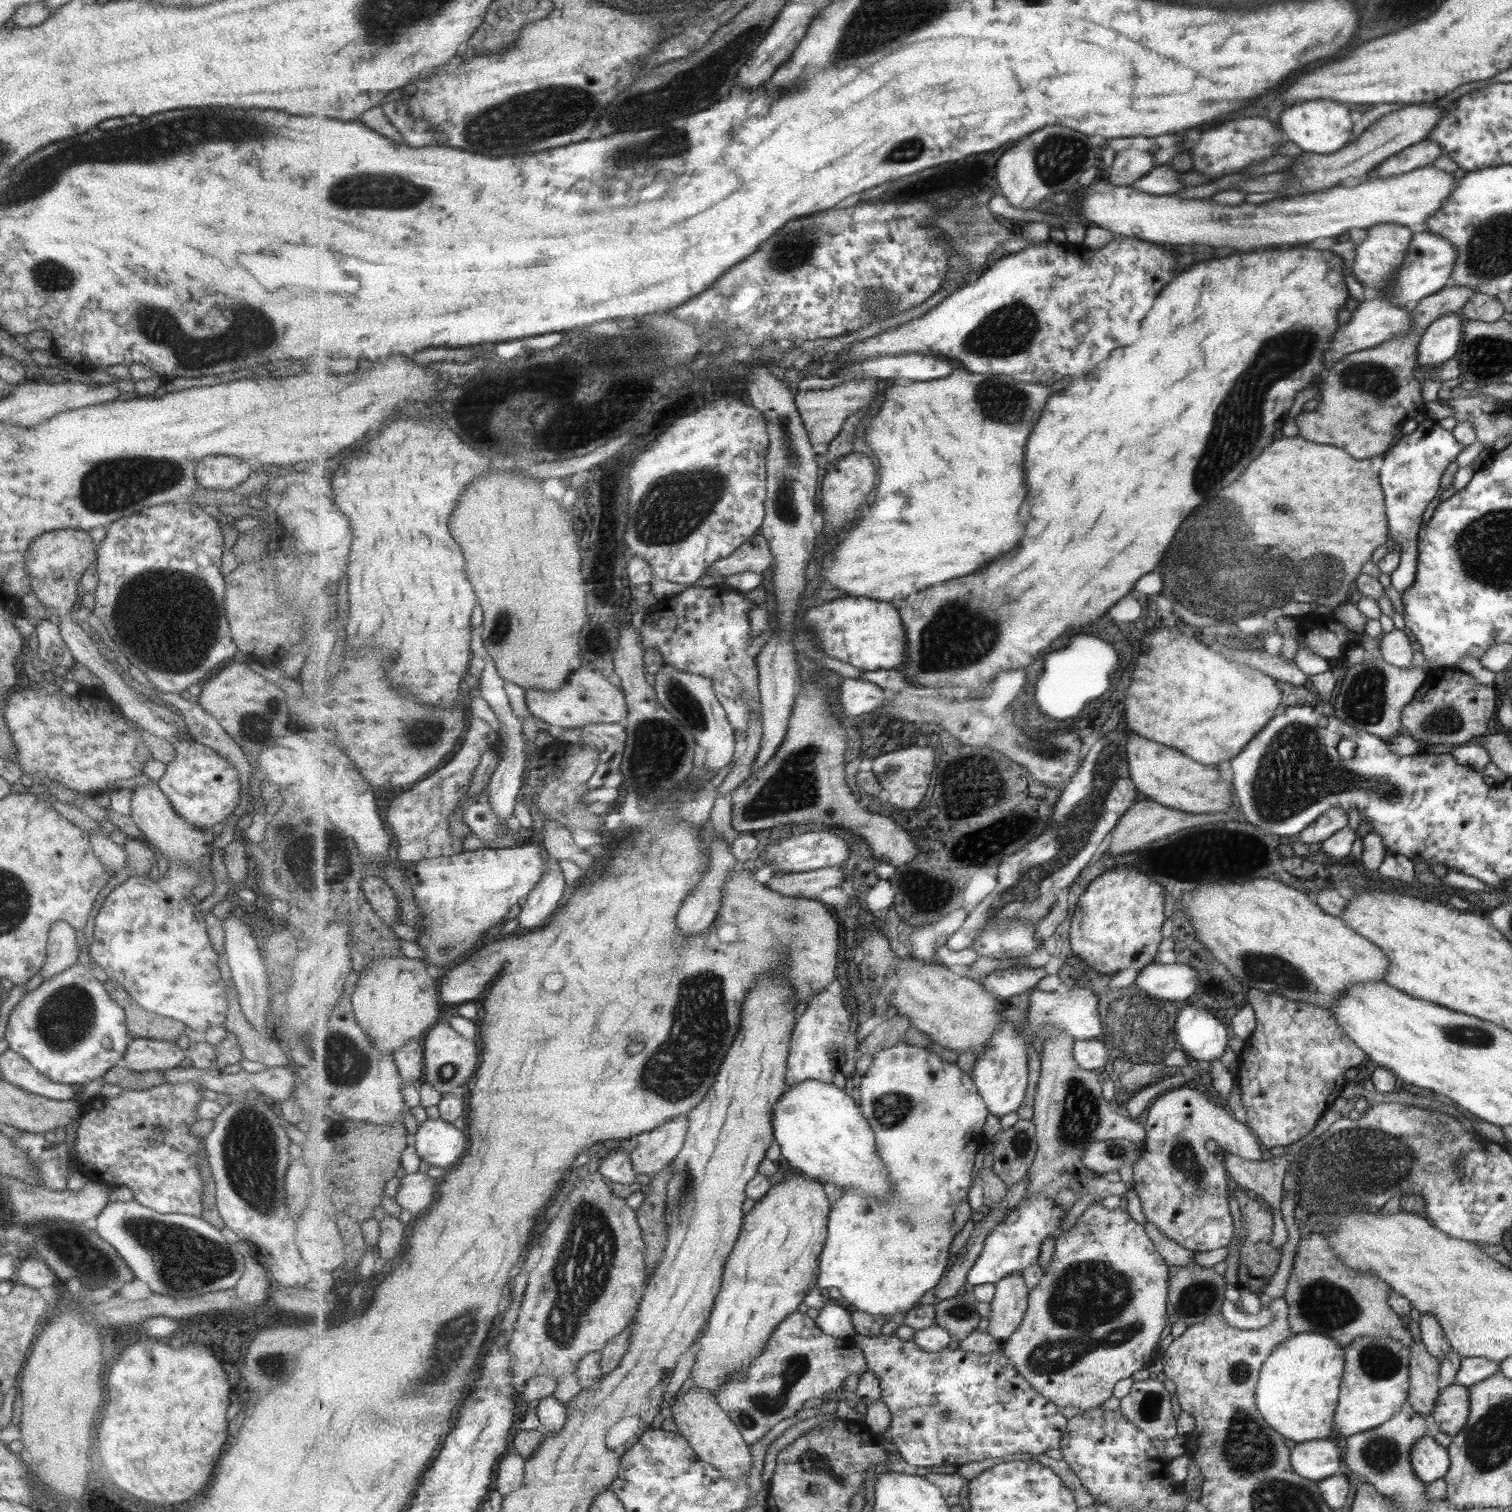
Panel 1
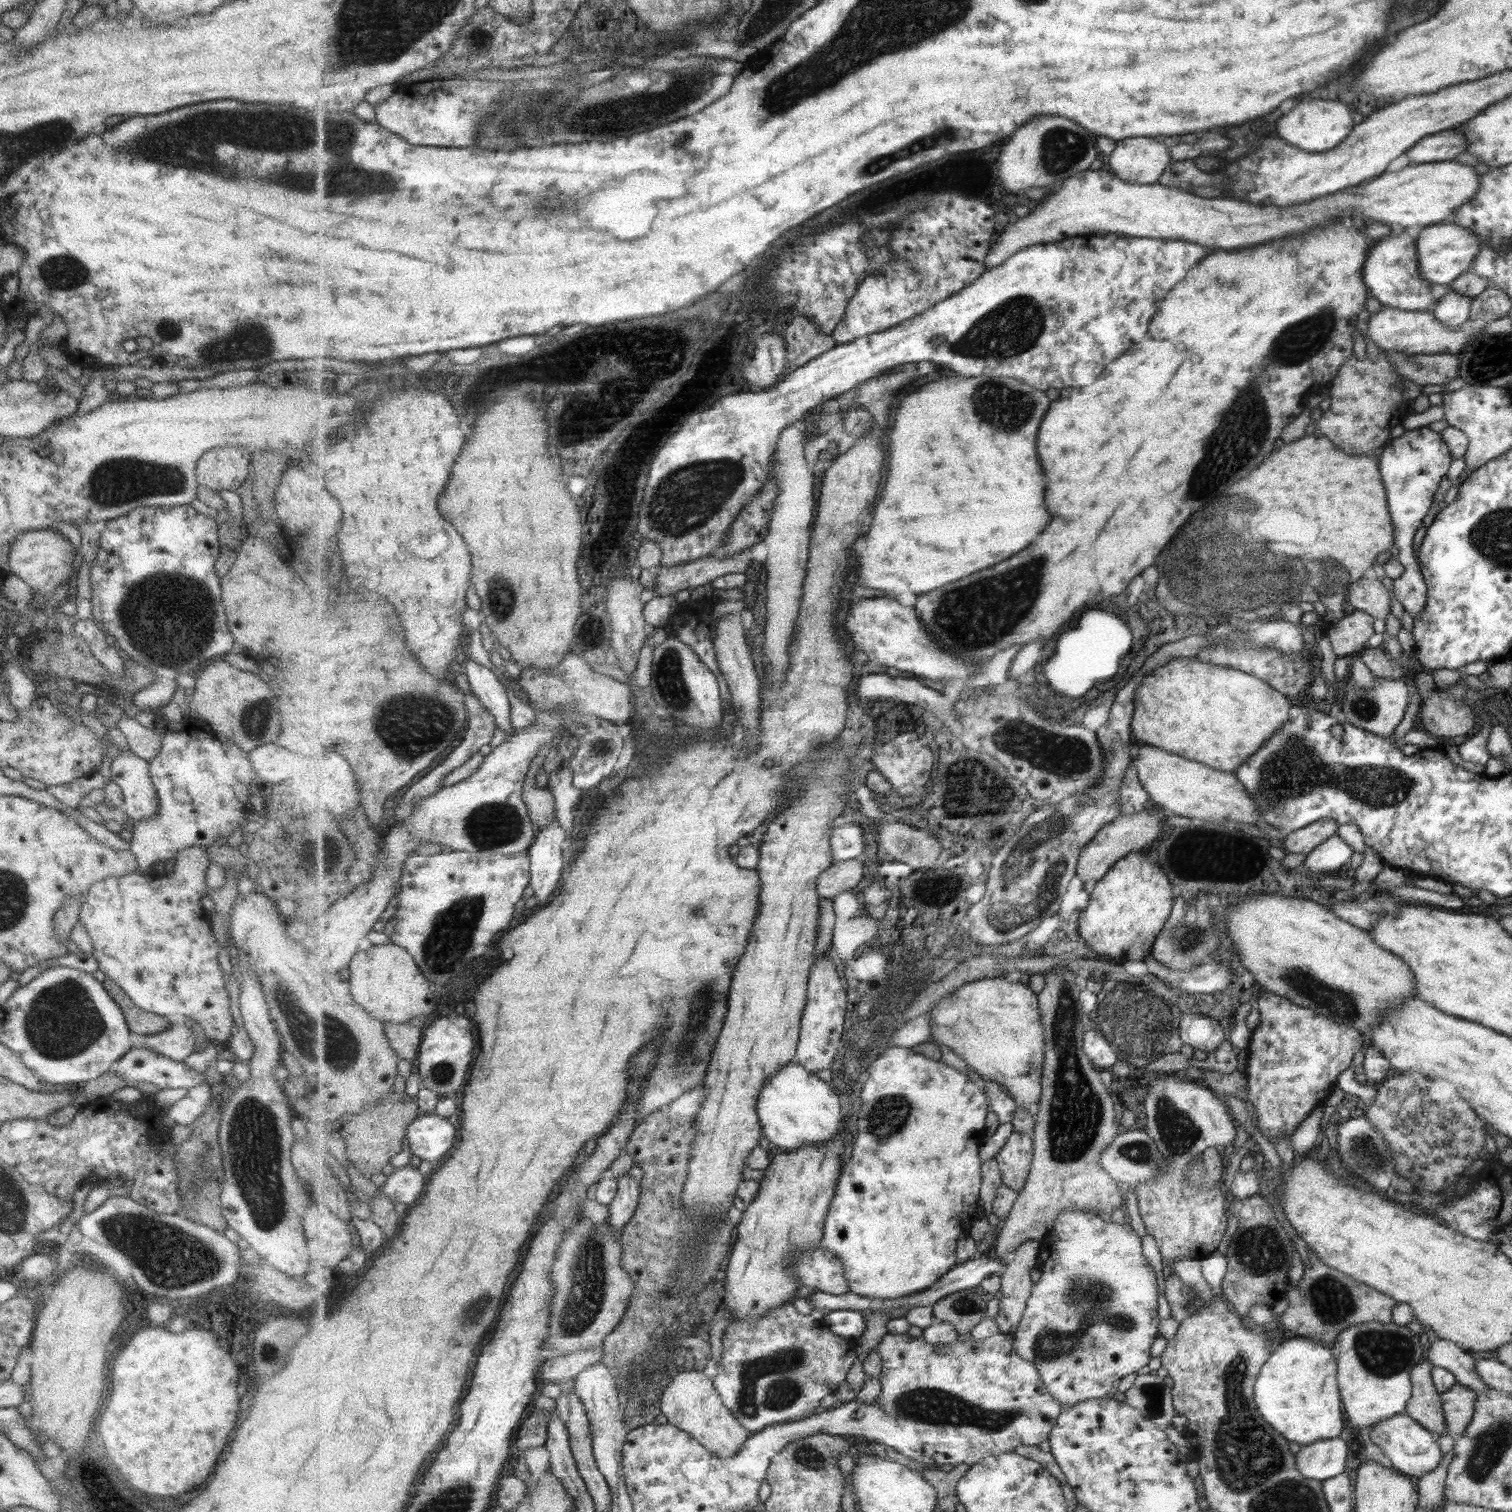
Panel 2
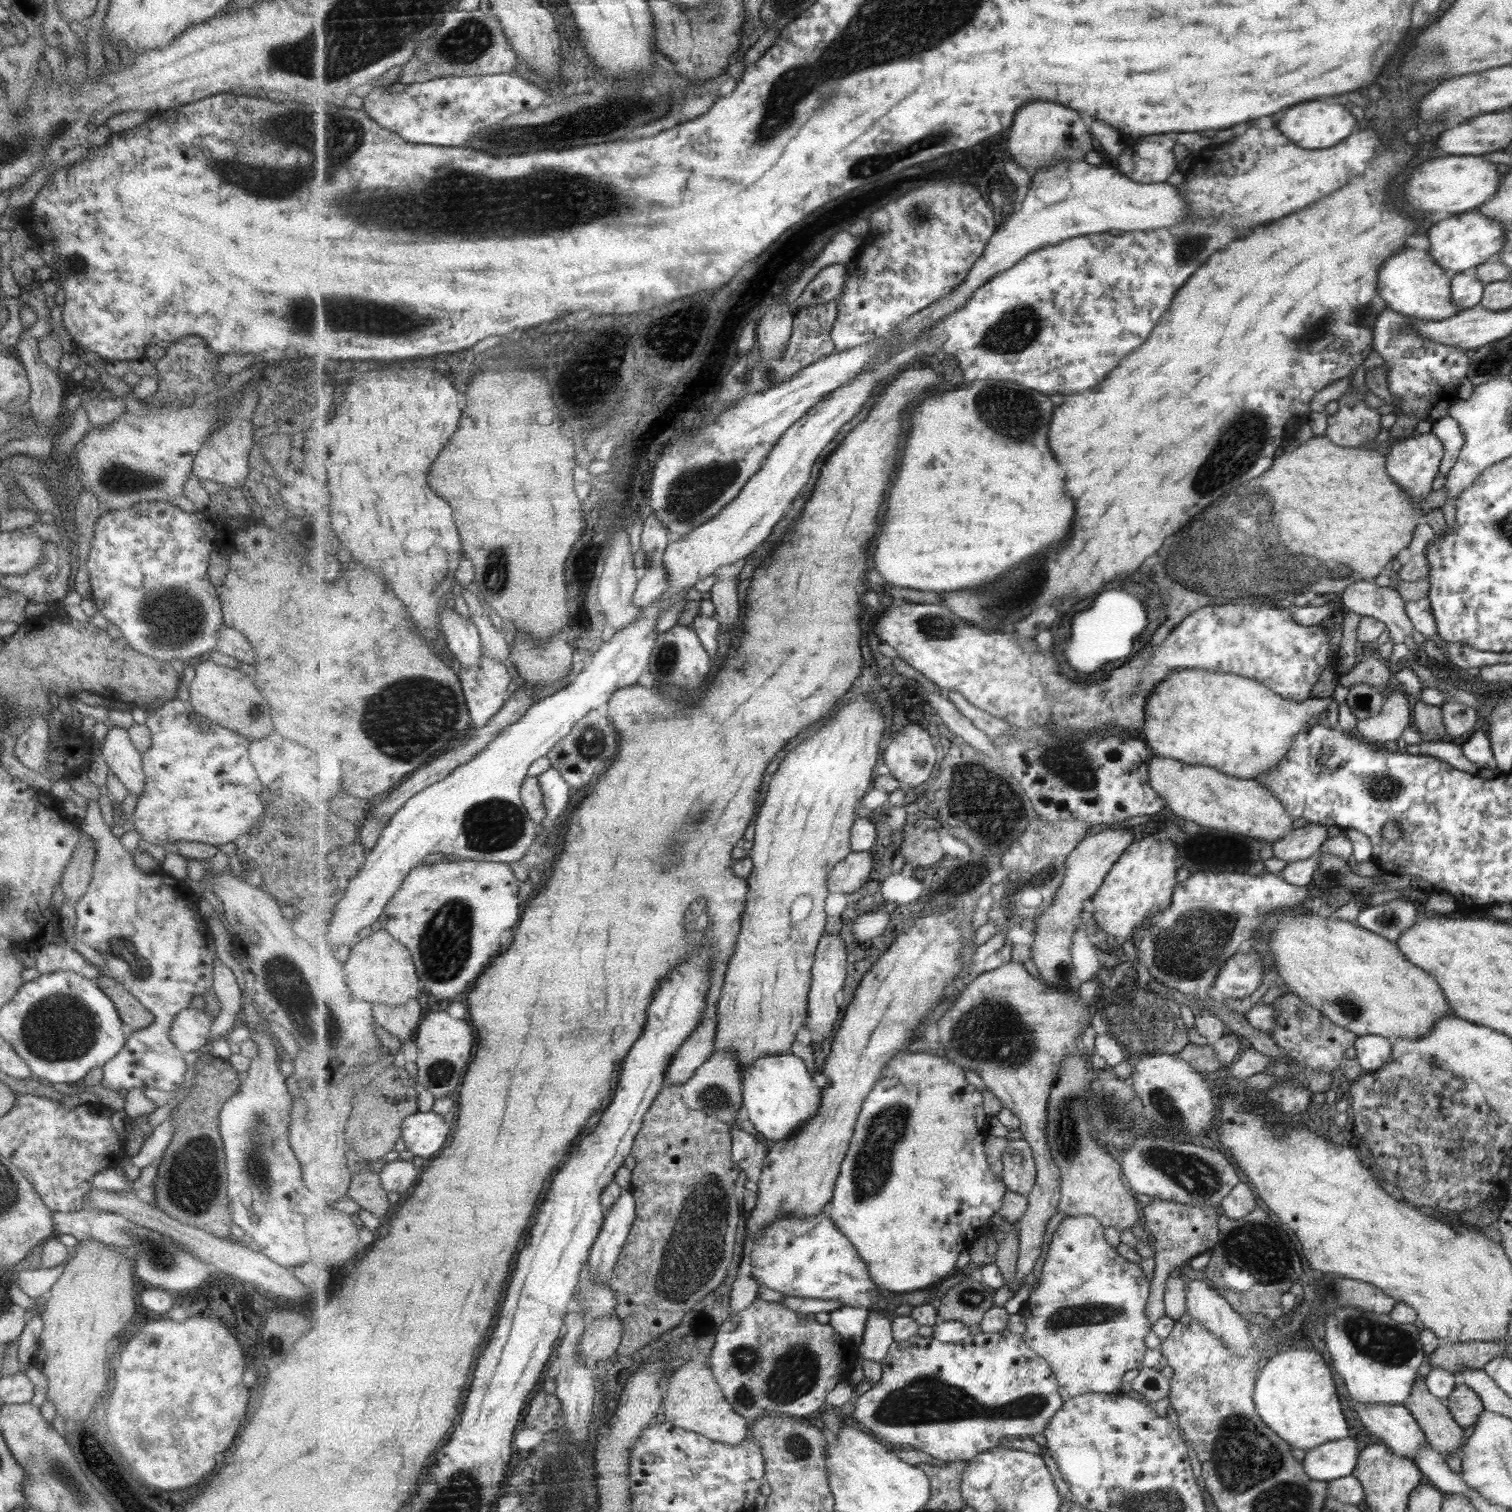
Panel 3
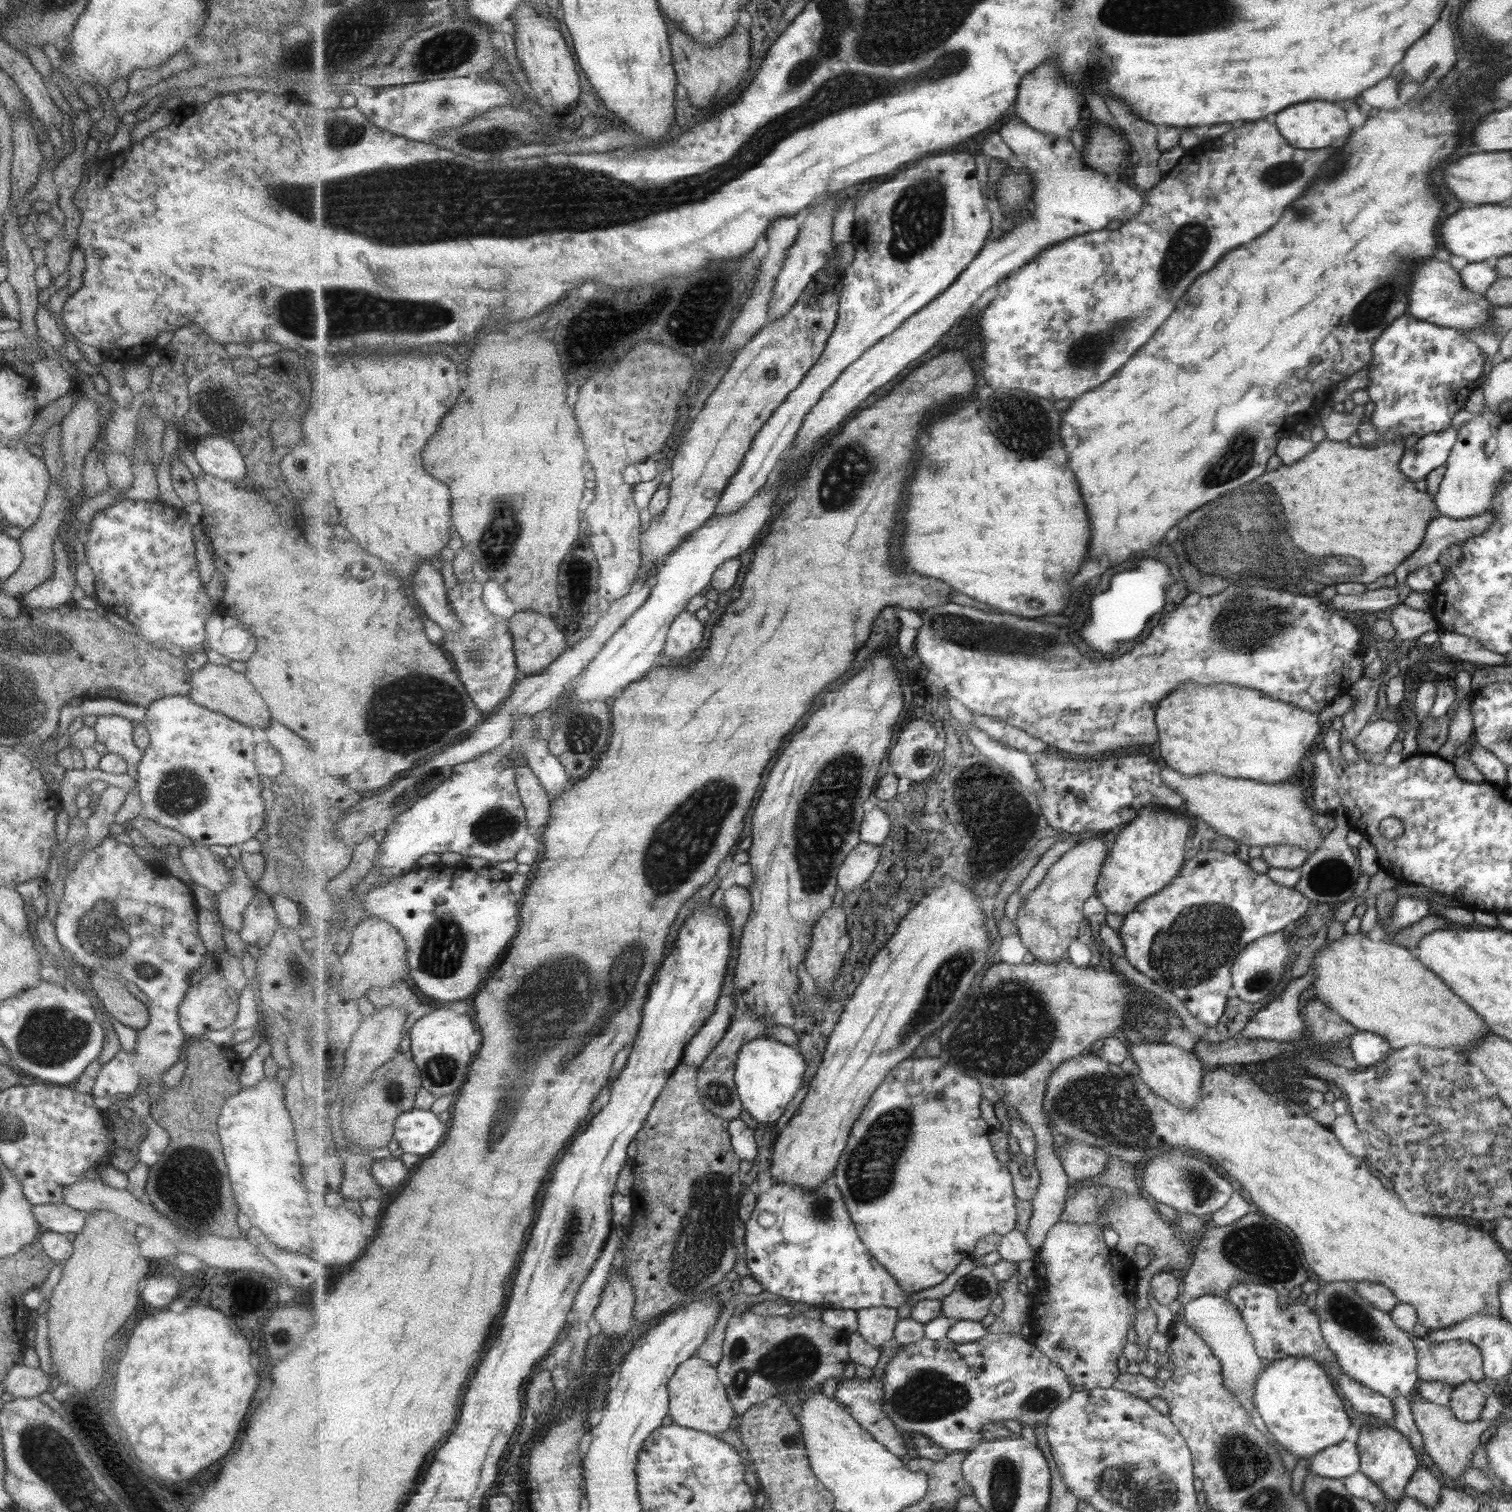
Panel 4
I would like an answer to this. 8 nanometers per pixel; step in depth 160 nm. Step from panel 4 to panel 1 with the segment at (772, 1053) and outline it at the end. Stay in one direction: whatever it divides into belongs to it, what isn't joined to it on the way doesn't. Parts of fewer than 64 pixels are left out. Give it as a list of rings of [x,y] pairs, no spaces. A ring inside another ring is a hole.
[[[807,1080],[799,1086],[787,1088],[779,1102],[775,1104],[775,1116],[773,1123],[776,1143],[780,1146],[782,1156],[798,1172],[811,1178],[819,1179],[822,1183],[832,1182],[841,1186],[843,1192],[857,1189],[866,1197],[875,1197],[886,1201],[890,1193],[888,1172],[883,1170],[881,1158],[877,1153],[877,1139],[875,1130],[871,1128],[869,1121],[863,1117],[861,1106],[855,1104],[851,1096],[847,1096],[841,1087],[834,1083],[819,1082],[819,1080]]]

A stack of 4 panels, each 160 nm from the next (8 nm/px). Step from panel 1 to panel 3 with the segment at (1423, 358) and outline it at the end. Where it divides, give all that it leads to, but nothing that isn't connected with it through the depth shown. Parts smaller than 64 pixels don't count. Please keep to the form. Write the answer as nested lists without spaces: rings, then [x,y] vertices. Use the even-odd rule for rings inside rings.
[[[1472,271],[1458,272],[1451,276],[1452,301],[1459,310],[1468,309],[1481,300],[1484,285]]]

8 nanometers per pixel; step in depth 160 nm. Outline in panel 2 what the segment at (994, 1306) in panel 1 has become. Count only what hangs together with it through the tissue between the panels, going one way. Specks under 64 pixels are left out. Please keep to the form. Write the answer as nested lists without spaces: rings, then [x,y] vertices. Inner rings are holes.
[[[1040,1240],[1025,1241],[1001,1272],[1002,1290],[998,1296],[999,1311],[995,1315],[1001,1333],[1014,1334],[1023,1320],[1036,1285],[1031,1278],[1031,1270],[1039,1265],[1042,1249]]]

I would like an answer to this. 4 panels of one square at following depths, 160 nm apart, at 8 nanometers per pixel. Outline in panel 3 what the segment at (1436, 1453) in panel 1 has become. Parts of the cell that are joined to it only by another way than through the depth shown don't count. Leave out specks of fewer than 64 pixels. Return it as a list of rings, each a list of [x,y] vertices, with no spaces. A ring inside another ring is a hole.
[[[1353,1402],[1365,1430],[1374,1434],[1396,1455],[1414,1458],[1415,1451],[1426,1444],[1415,1419],[1402,1404]]]

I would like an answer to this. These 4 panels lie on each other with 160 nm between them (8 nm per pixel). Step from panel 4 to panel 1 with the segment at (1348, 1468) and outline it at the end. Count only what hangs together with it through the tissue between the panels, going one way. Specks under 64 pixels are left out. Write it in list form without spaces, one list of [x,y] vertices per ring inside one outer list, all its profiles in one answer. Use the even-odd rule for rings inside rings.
[[[1331,1439],[1299,1442],[1291,1449],[1291,1466],[1299,1476],[1311,1480],[1323,1480],[1341,1473],[1341,1458],[1339,1446]]]

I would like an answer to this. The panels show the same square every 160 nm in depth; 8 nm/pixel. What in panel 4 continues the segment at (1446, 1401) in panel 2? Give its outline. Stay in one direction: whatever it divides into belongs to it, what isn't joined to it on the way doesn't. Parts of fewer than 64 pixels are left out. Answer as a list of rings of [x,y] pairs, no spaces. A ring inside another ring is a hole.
[[[1465,1381],[1453,1388],[1447,1406],[1459,1422],[1473,1422],[1479,1418],[1485,1396],[1473,1381]]]

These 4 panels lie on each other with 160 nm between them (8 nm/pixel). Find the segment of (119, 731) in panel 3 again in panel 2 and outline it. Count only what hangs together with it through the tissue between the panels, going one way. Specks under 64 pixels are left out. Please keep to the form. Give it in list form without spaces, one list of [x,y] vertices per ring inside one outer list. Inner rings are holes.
[[[119,751],[110,762],[110,781],[122,790],[124,813],[135,821],[150,817],[156,809],[156,792],[148,775],[148,761]]]

